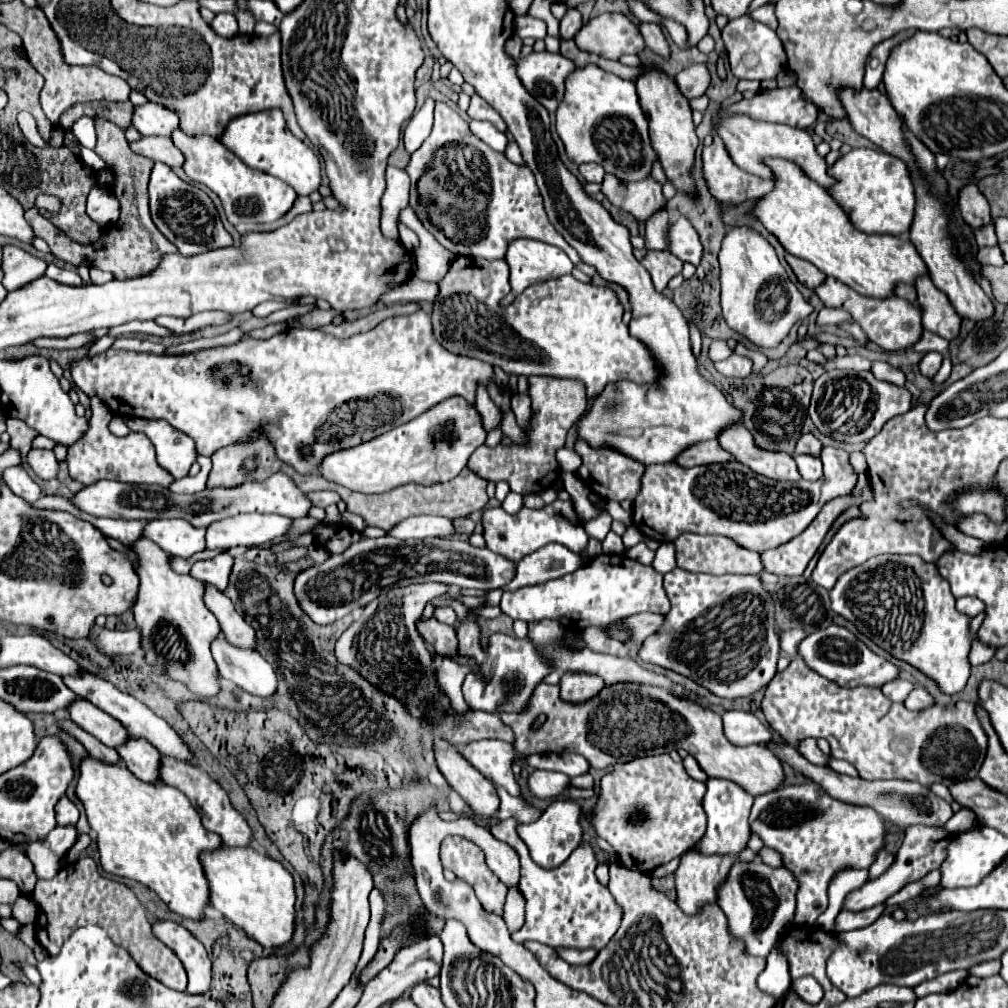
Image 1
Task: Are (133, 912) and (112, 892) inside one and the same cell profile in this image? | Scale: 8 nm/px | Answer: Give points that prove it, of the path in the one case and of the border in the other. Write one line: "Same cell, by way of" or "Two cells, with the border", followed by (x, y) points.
Same cell, by way of (118, 908)

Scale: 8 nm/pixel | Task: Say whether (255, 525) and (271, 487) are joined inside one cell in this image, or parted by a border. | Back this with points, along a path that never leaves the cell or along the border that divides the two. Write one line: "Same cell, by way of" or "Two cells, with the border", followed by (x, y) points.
Two cells, with the border (207, 529), (214, 522), (225, 521), (226, 518), (237, 517), (240, 514), (281, 514), (292, 519)

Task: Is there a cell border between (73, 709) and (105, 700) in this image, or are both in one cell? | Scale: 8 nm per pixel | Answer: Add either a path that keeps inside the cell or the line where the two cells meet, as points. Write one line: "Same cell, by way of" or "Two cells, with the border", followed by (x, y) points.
Two cells, with the border (79, 697), (91, 702), (91, 705), (99, 708), (103, 713), (109, 714), (112, 718), (115, 718), (115, 721), (121, 722), (128, 733)

